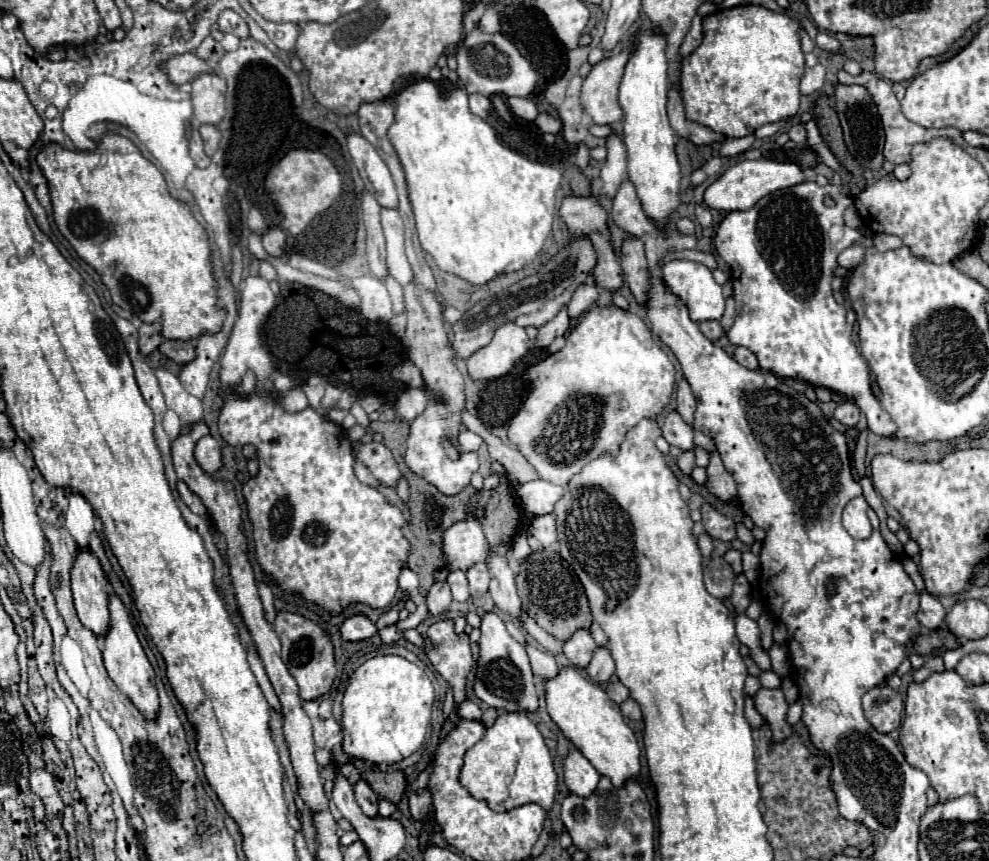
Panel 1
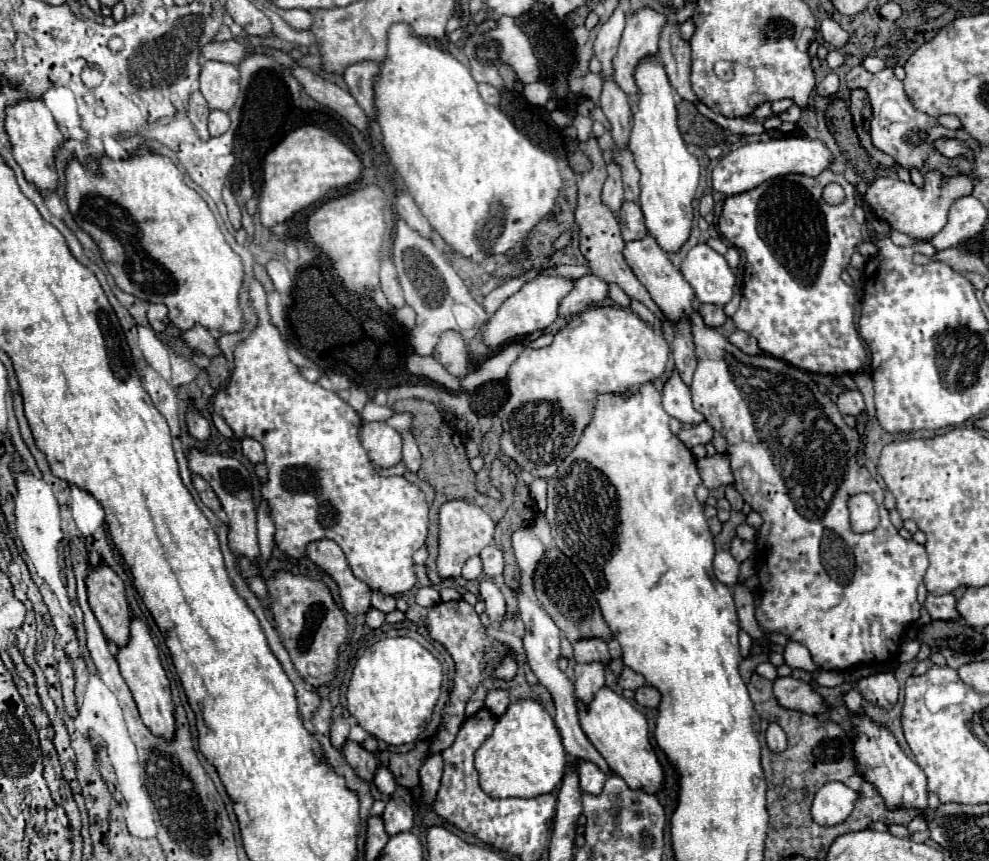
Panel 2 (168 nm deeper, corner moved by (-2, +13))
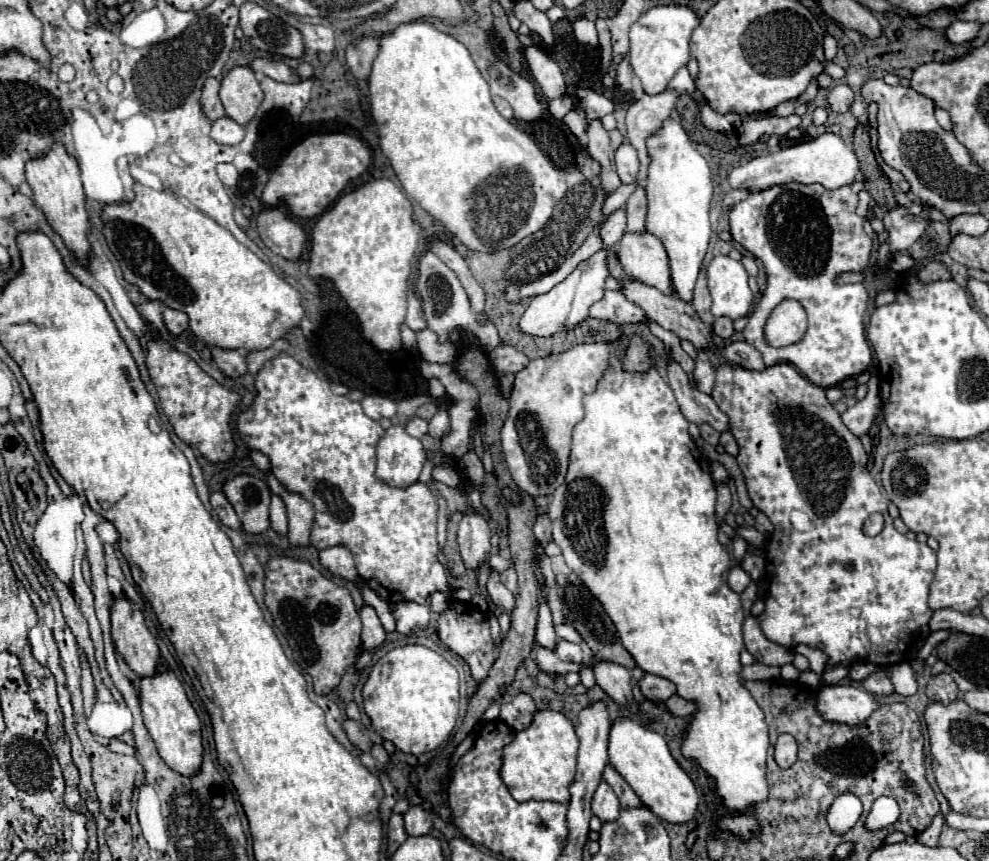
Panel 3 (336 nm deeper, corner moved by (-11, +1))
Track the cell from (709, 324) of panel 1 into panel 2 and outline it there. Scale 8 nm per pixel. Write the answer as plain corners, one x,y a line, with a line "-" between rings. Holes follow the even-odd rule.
702,305
700,315
708,327
720,327
726,323
726,315
722,307
716,307
716,305

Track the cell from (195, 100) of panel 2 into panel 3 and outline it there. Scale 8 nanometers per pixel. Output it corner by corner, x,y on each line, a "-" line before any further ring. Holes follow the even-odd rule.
207,79
203,85
203,95
201,95
201,107
203,111
209,115
211,121
219,119
225,115
223,103
219,99
219,87
221,87
221,79

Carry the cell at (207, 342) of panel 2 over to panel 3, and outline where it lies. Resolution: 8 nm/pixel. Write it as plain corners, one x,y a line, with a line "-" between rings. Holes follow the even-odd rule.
213,347
213,361
215,365
231,379
237,379
241,375
247,373
247,357
243,351
229,351
229,349
221,349
221,347

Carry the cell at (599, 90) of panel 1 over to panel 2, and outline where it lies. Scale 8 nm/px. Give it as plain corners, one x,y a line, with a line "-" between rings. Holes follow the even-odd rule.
642,9
626,19
626,29
622,33
618,53
612,59
612,79
626,95
638,93
632,79
634,67
638,59
658,53
658,37
664,23
666,15
656,13
652,9

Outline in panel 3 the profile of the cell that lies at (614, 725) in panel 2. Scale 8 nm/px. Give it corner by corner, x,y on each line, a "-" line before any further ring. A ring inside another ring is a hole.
617,719
611,725
609,735
609,763
623,775
633,787
645,807
649,807
659,819
667,823
687,823
695,817
699,795
691,777
673,759
665,739
643,727
635,719

